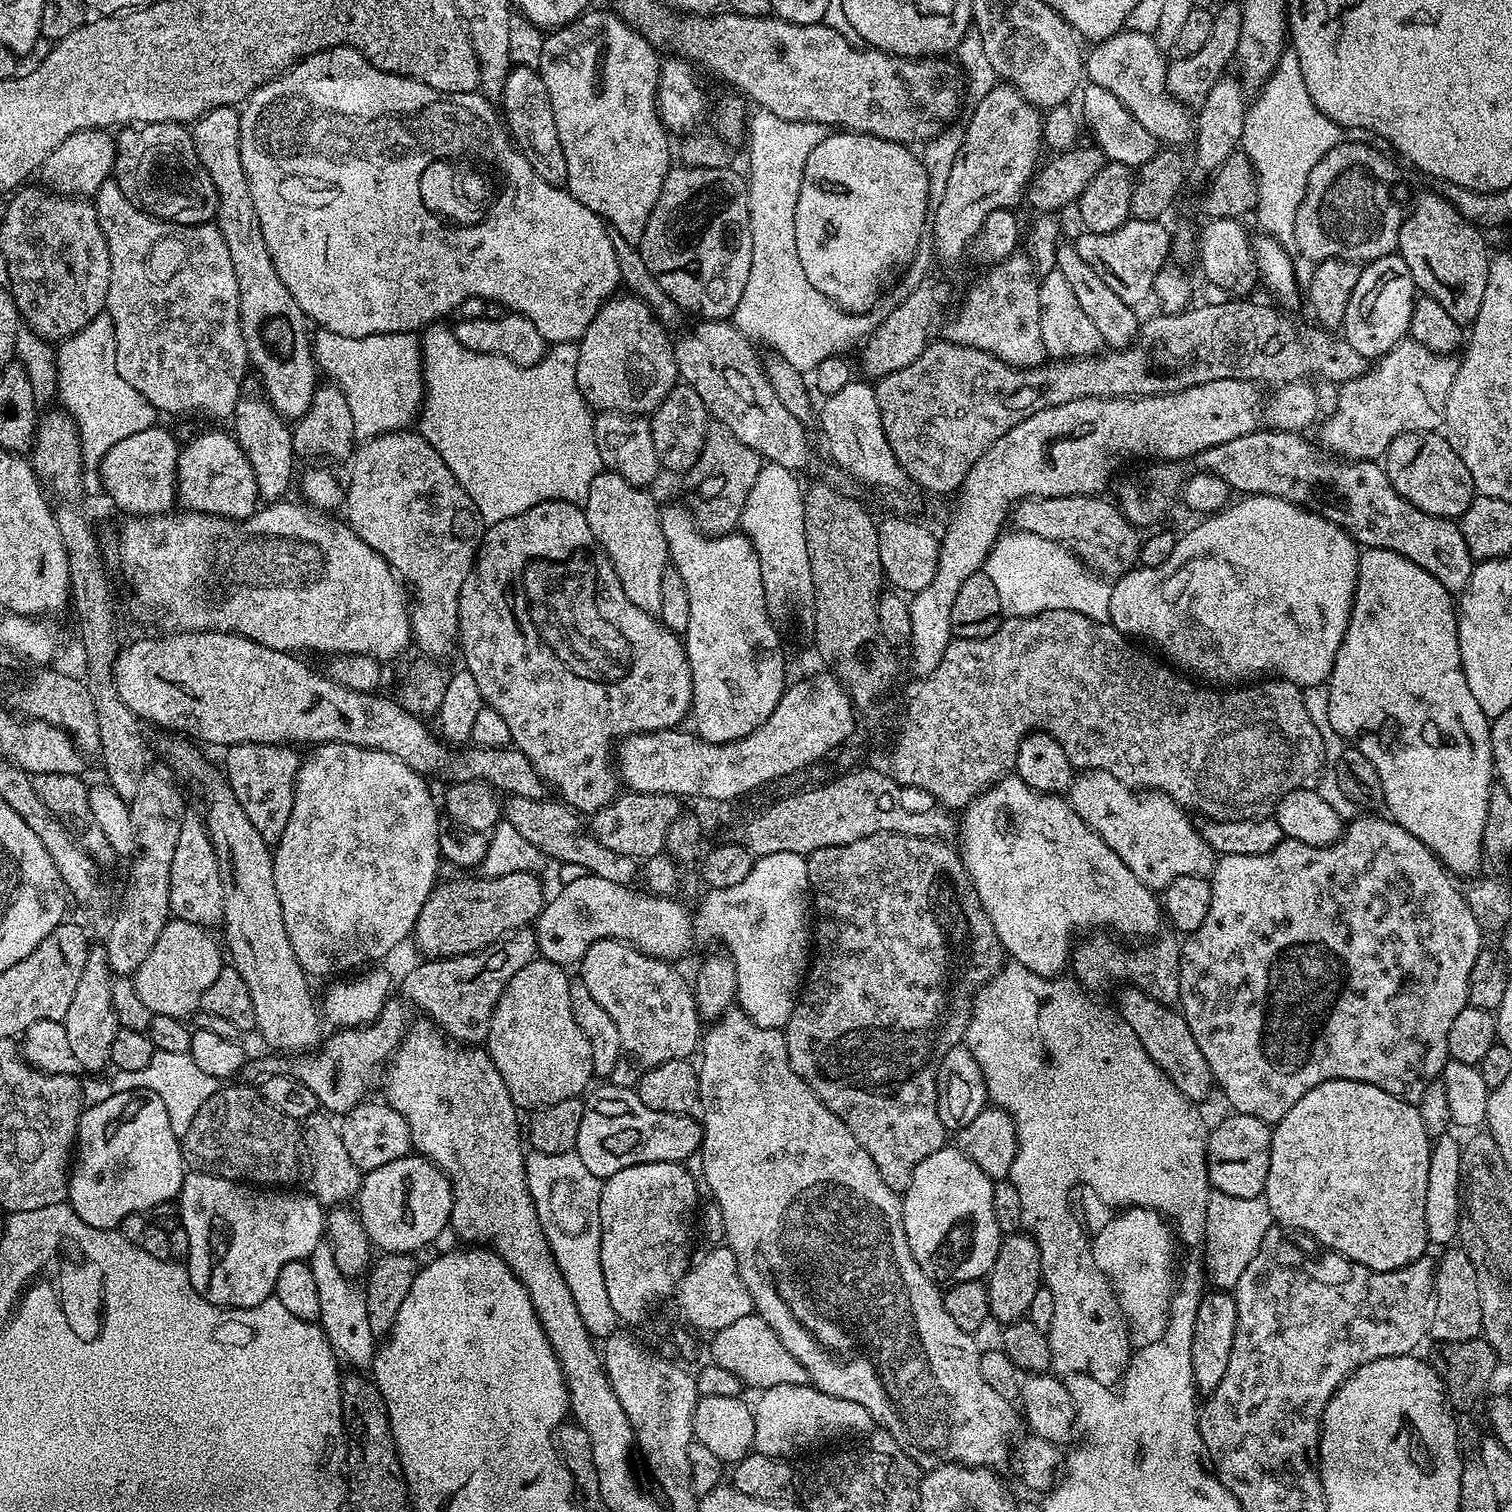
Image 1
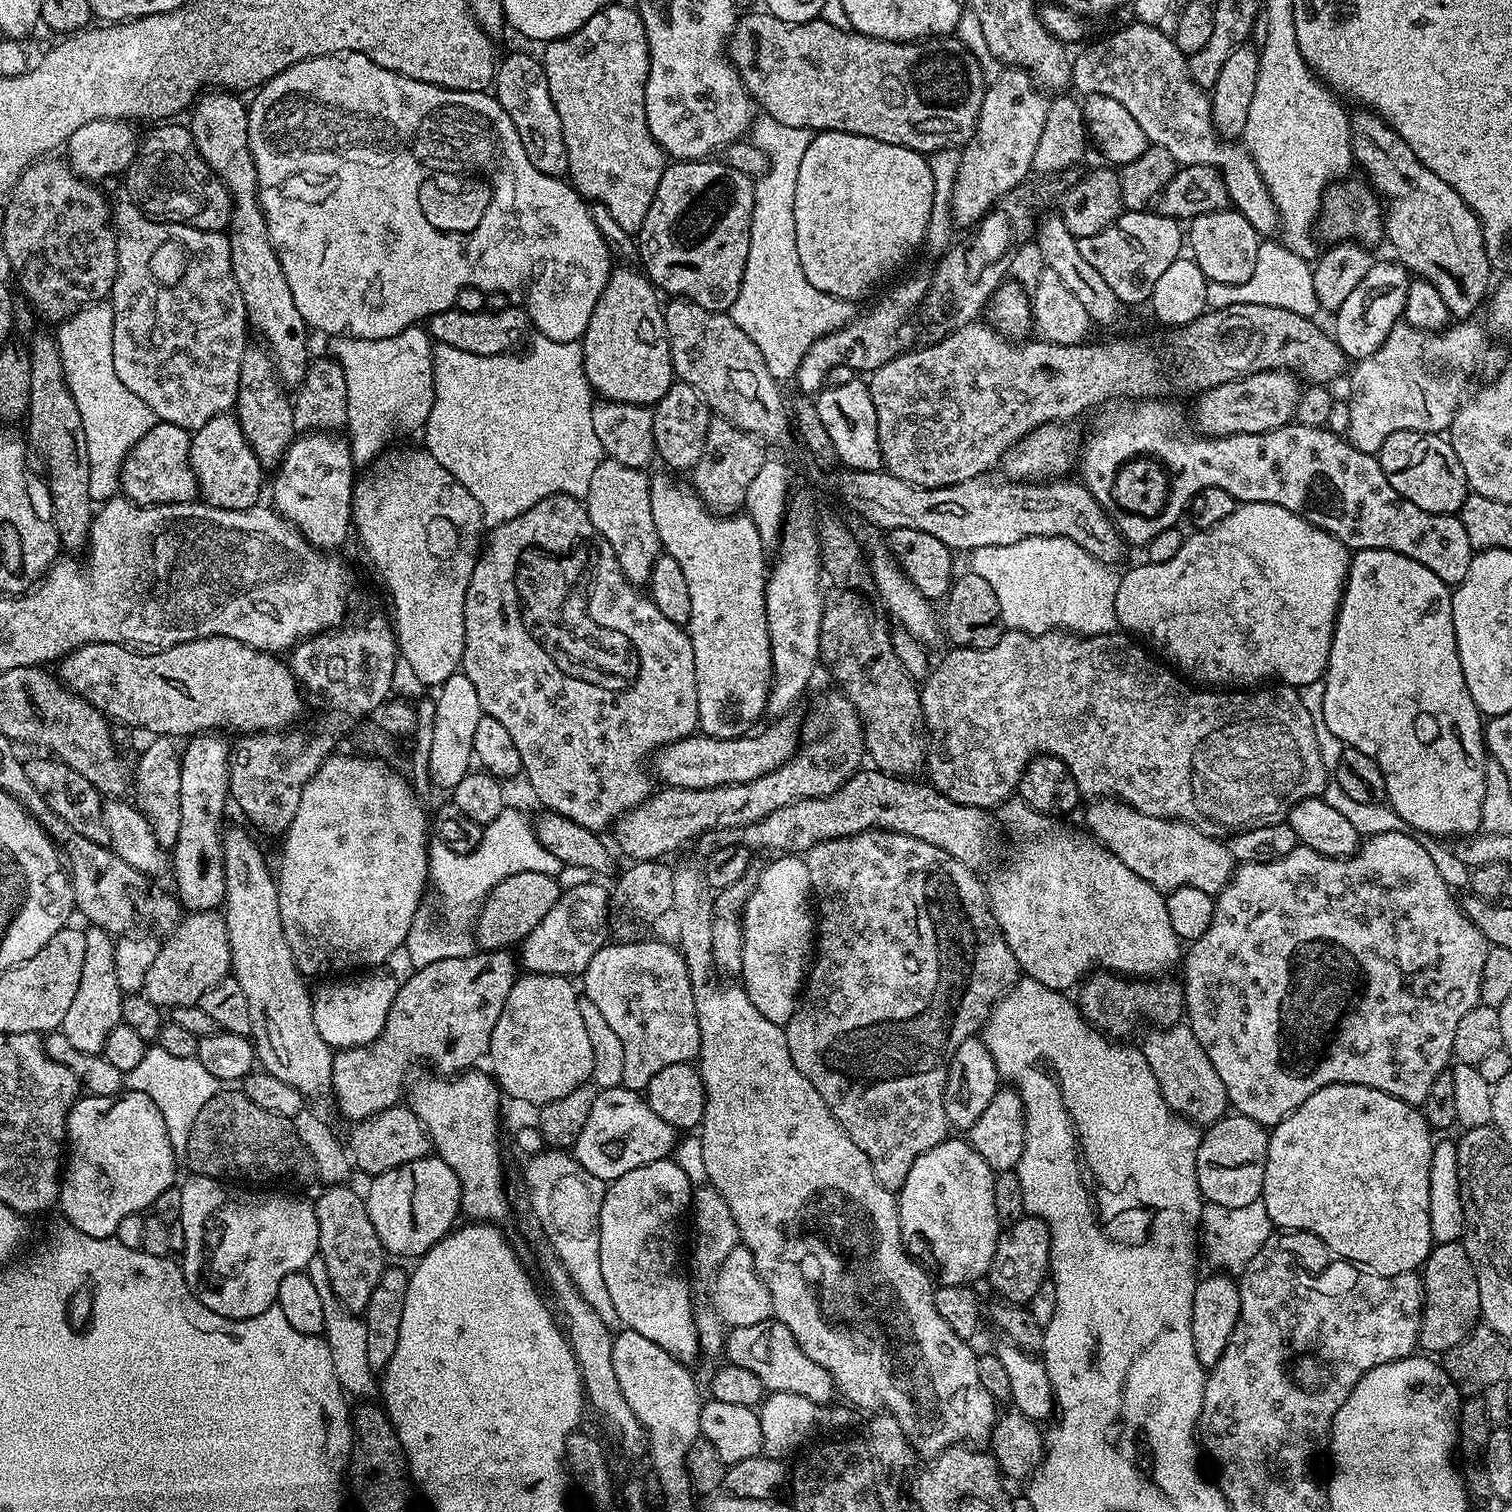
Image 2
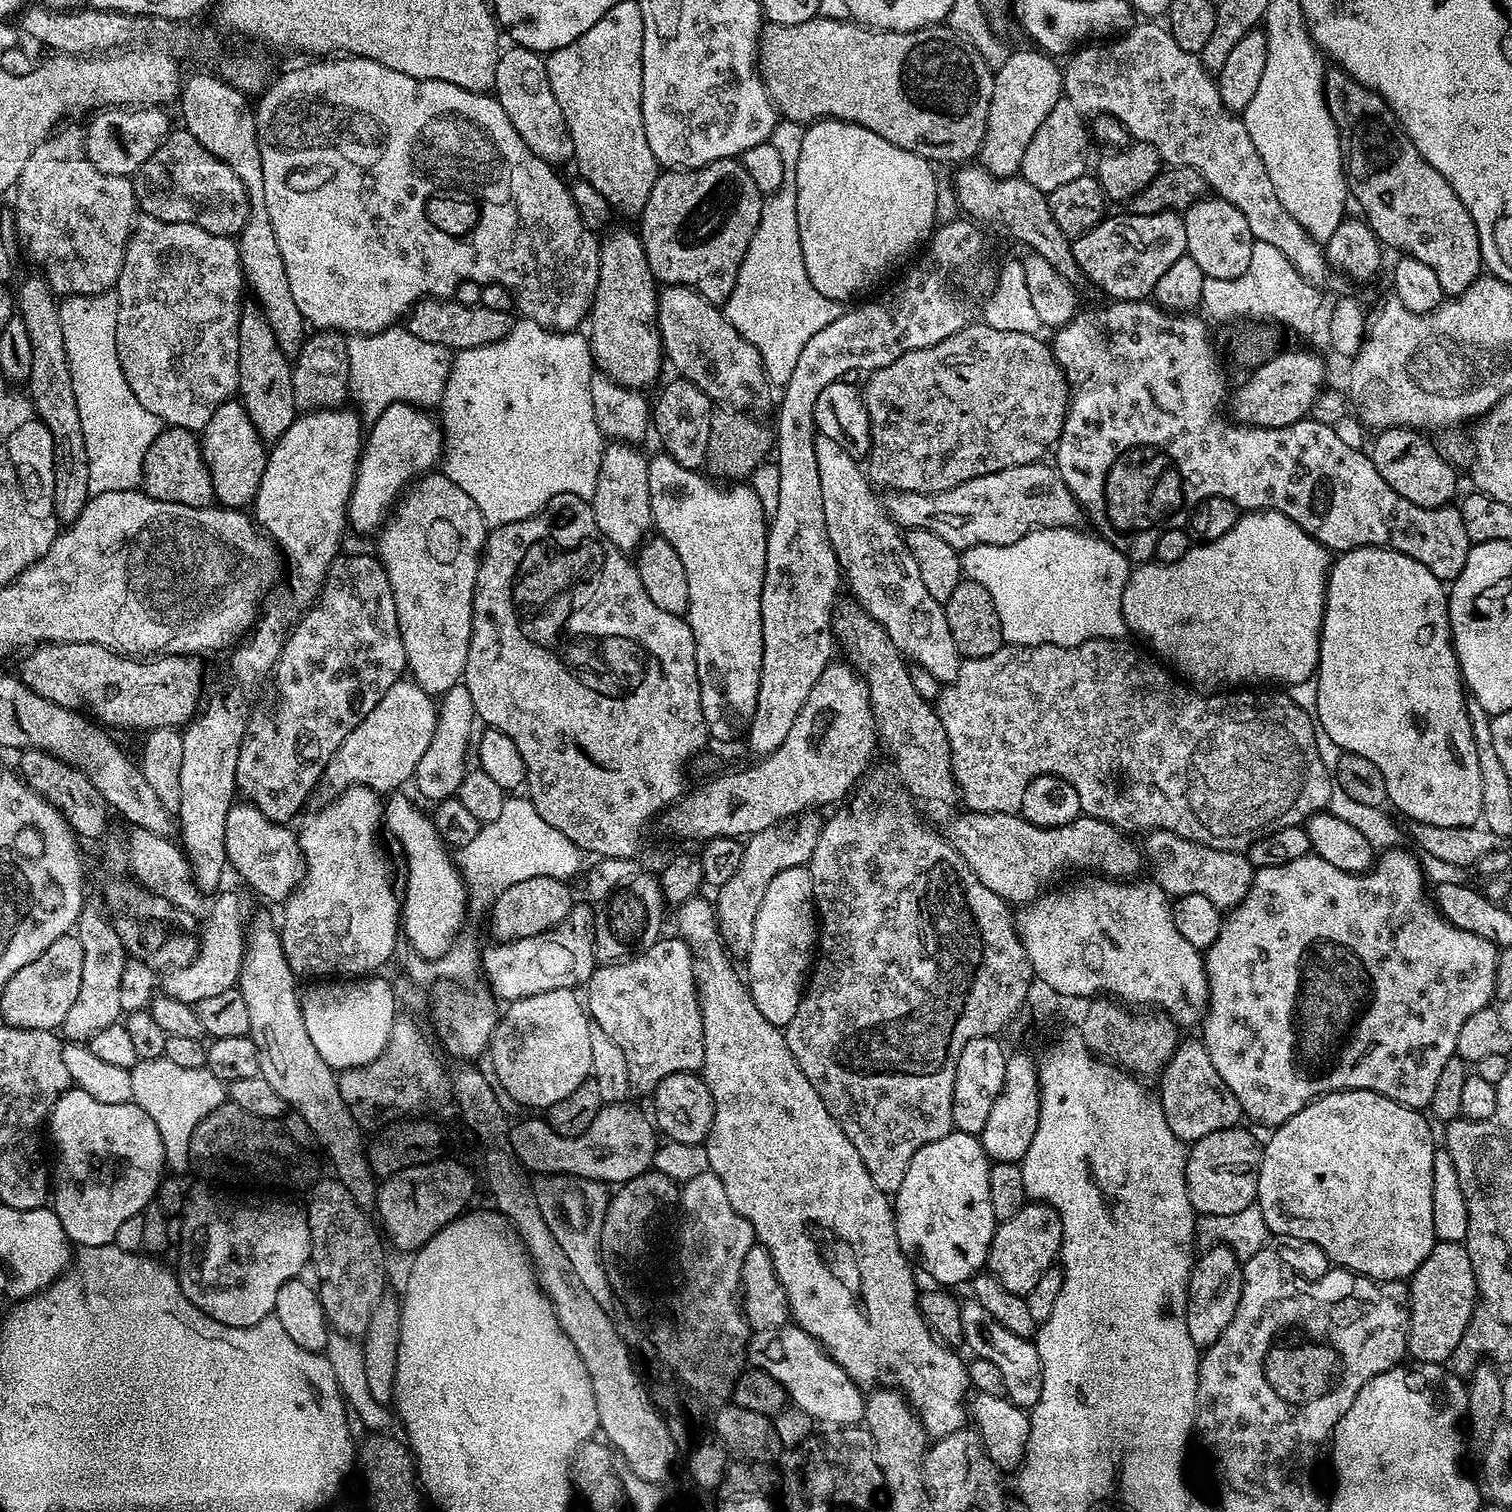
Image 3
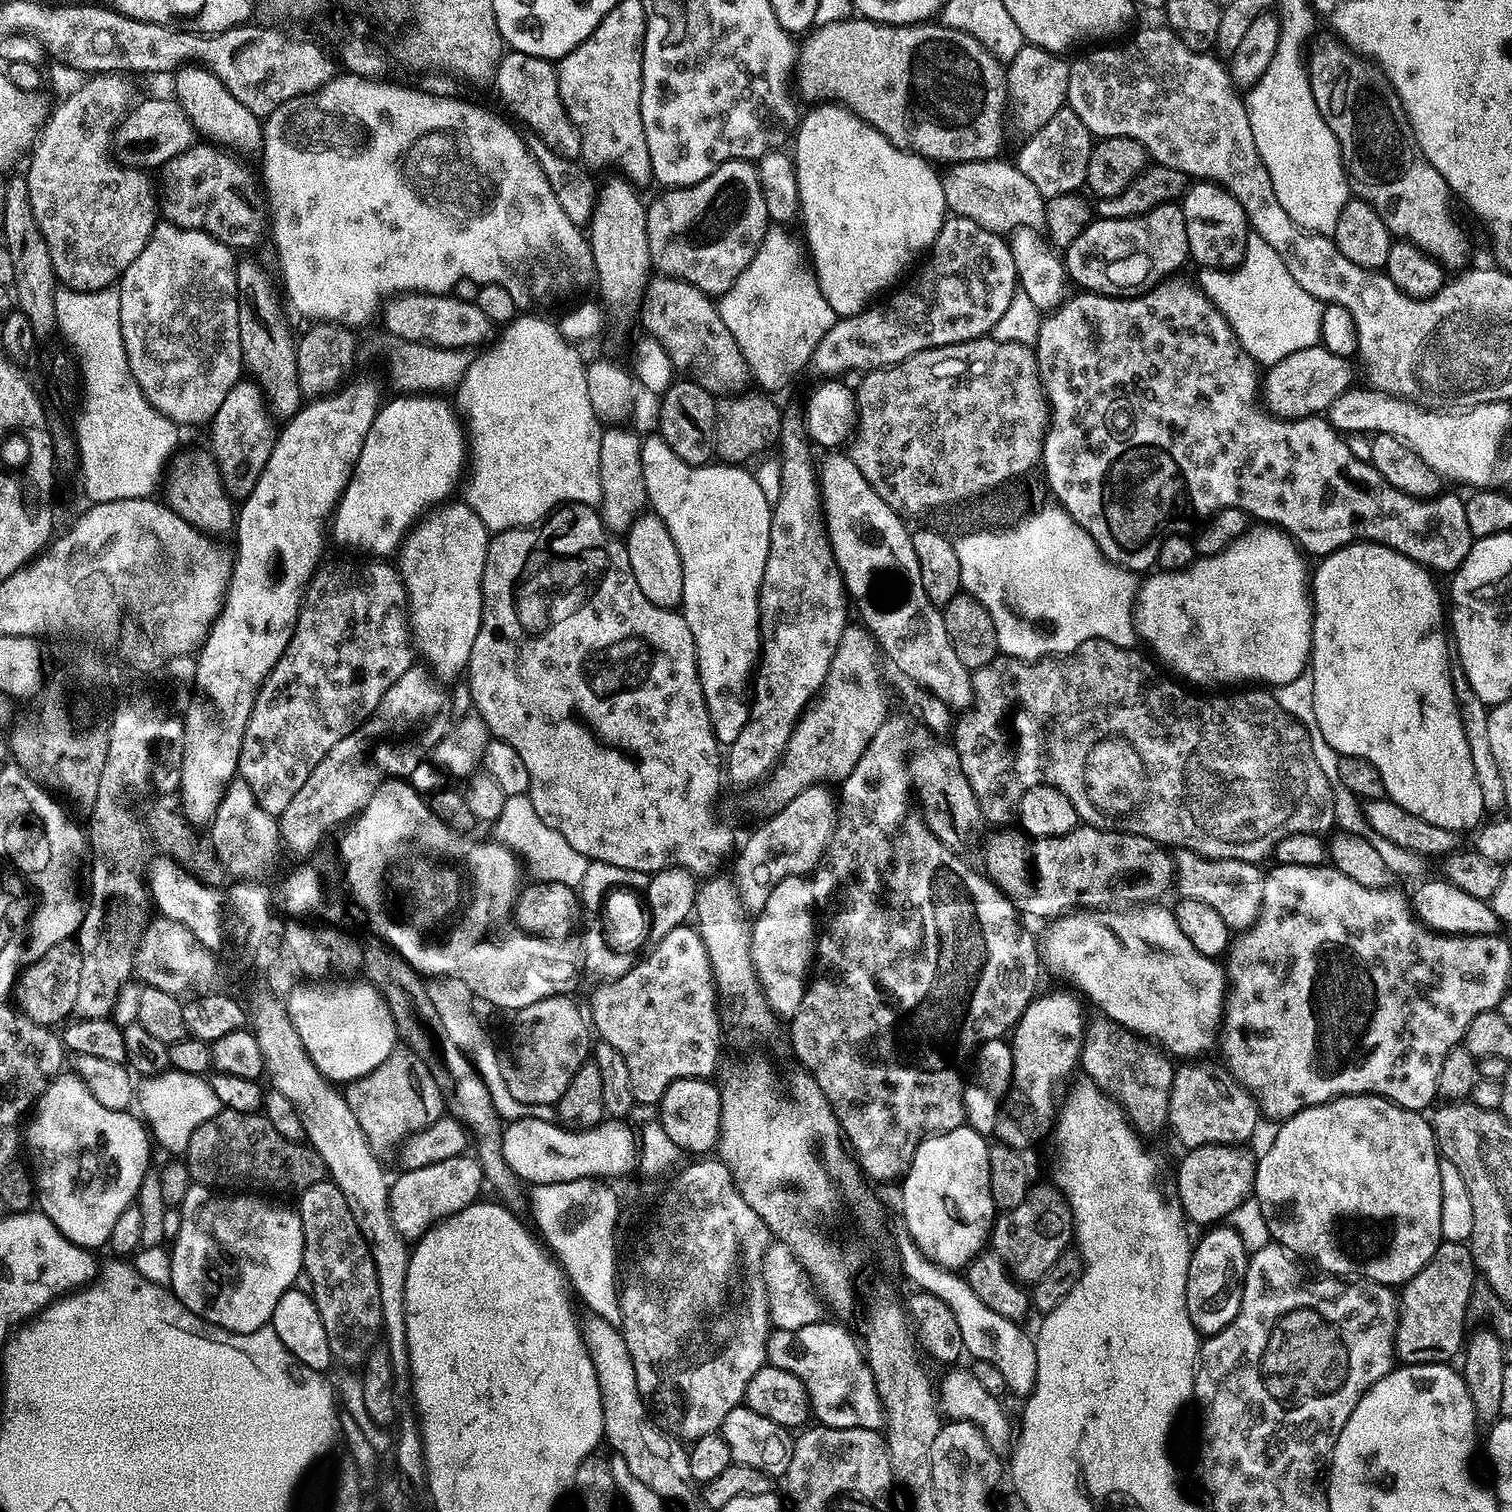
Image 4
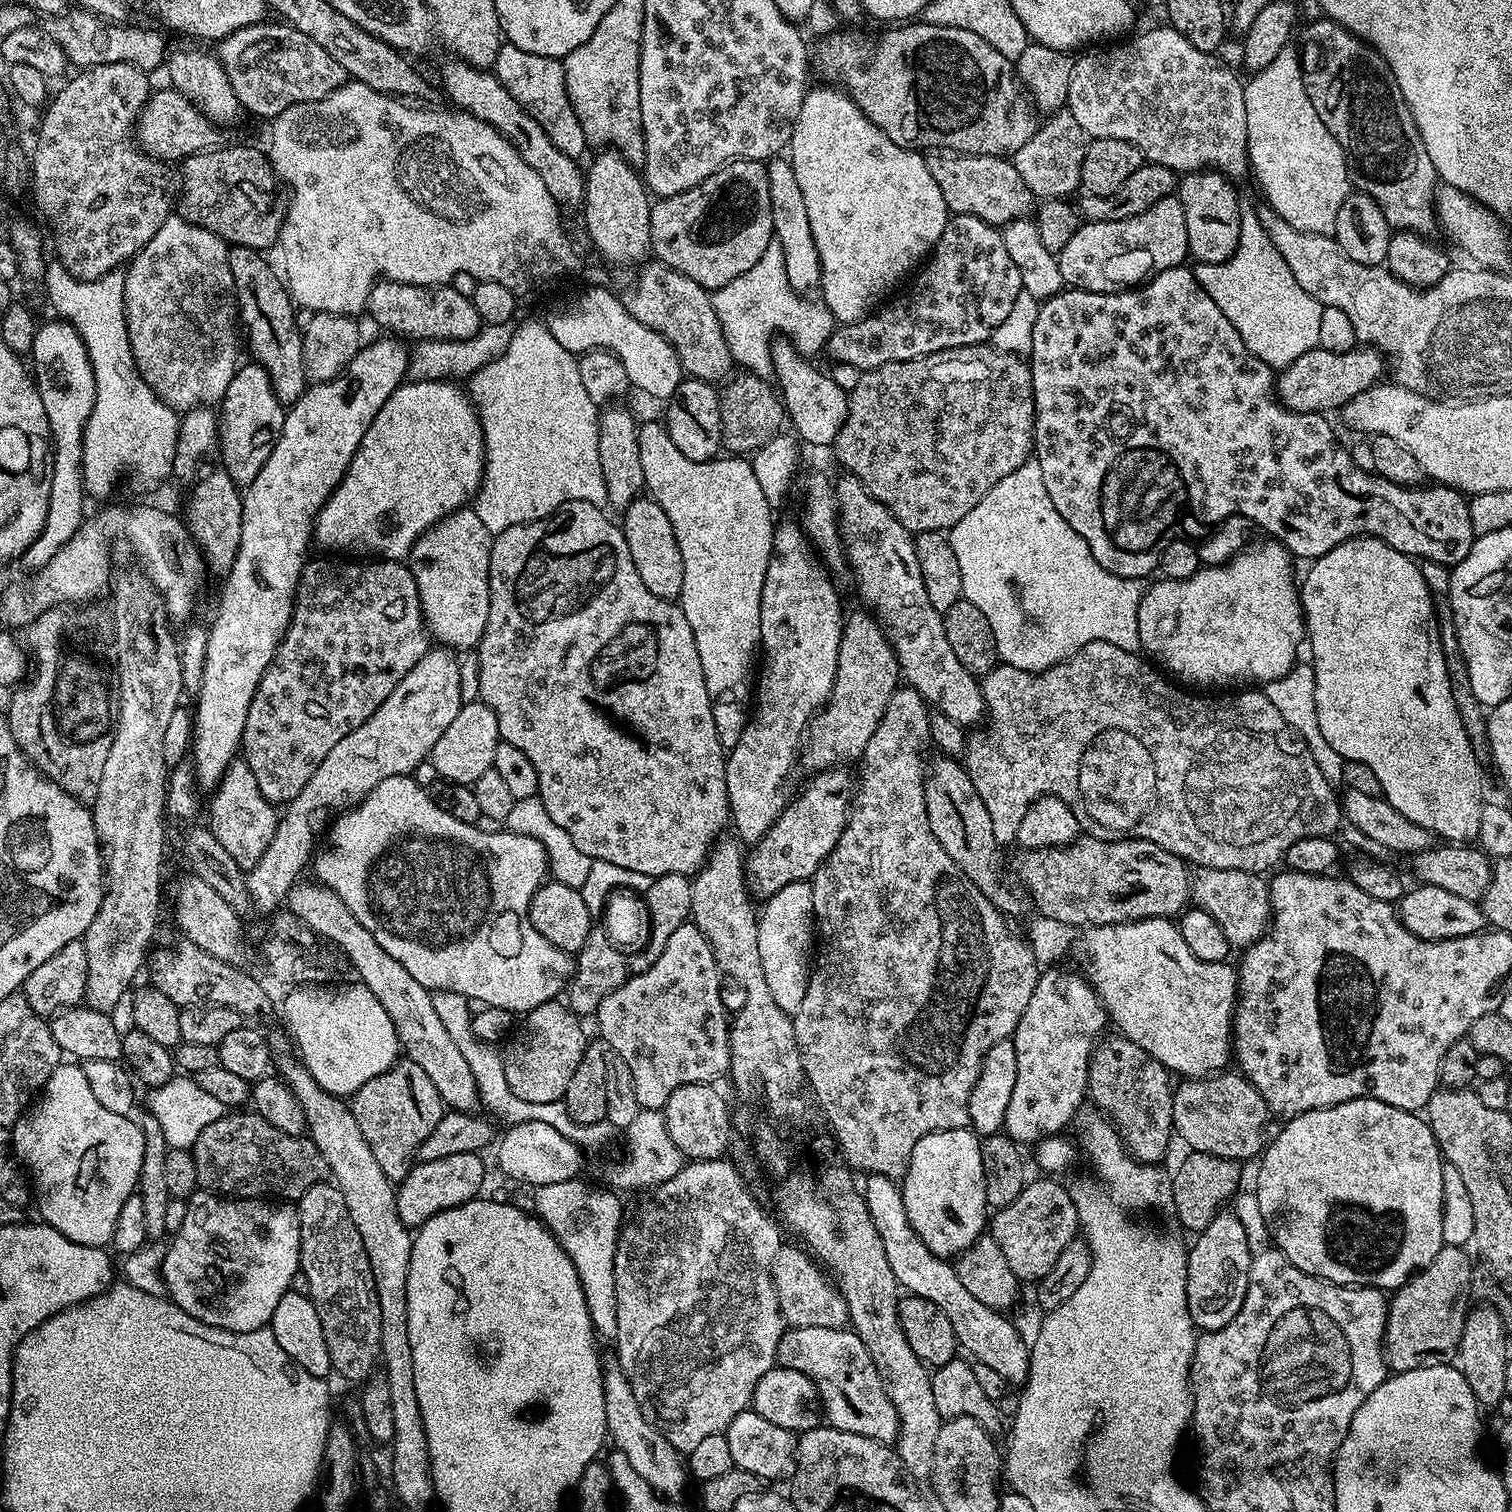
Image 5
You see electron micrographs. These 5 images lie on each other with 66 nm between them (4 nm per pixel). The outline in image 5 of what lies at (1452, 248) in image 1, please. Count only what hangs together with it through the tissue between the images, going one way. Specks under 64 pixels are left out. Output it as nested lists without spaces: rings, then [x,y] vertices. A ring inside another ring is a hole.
[[[1319,19],[1314,21],[1304,32],[1304,45],[1299,45],[1298,48],[1300,68],[1304,71],[1306,94],[1310,98],[1310,102],[1314,102],[1314,110],[1318,110],[1318,118],[1322,118],[1326,130],[1330,130],[1330,134],[1334,134],[1334,138],[1342,146],[1342,150],[1350,165],[1350,180],[1354,185],[1355,191],[1370,194],[1370,198],[1374,198],[1378,202],[1378,206],[1382,210],[1386,222],[1393,230],[1411,230],[1421,234],[1432,234],[1432,231],[1437,231],[1438,228],[1436,205],[1434,203],[1438,191],[1438,177],[1434,170],[1434,162],[1430,162],[1430,154],[1426,154],[1426,146],[1418,134],[1418,126],[1406,106],[1406,98],[1402,94],[1402,90],[1398,86],[1398,82],[1394,78],[1390,66],[1381,58],[1379,52],[1371,44],[1365,42],[1361,37],[1354,35],[1350,30],[1343,28],[1337,20]]]

